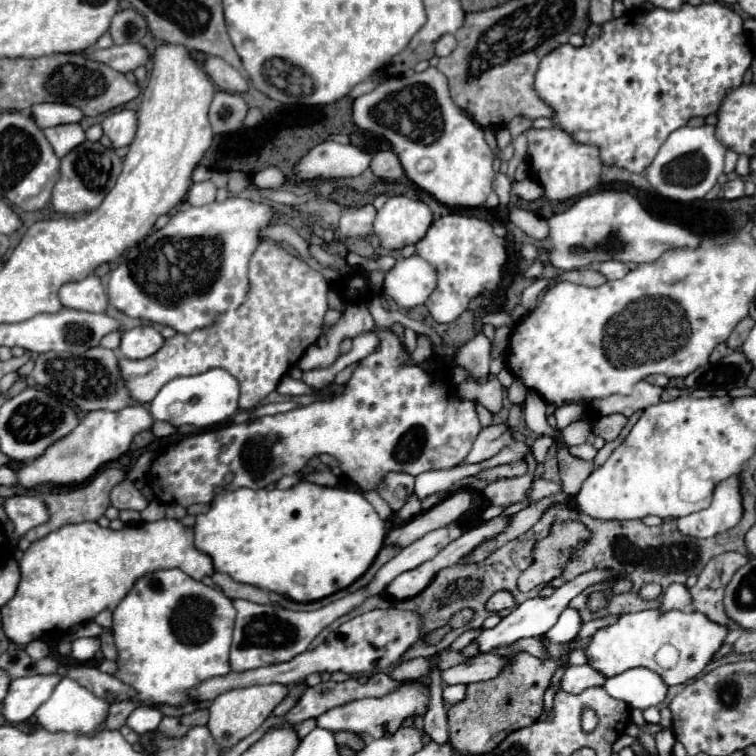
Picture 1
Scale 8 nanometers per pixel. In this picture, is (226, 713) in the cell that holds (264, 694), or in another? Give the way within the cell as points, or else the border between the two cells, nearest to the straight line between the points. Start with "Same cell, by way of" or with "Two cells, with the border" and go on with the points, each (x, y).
Same cell, by way of (247, 705)

